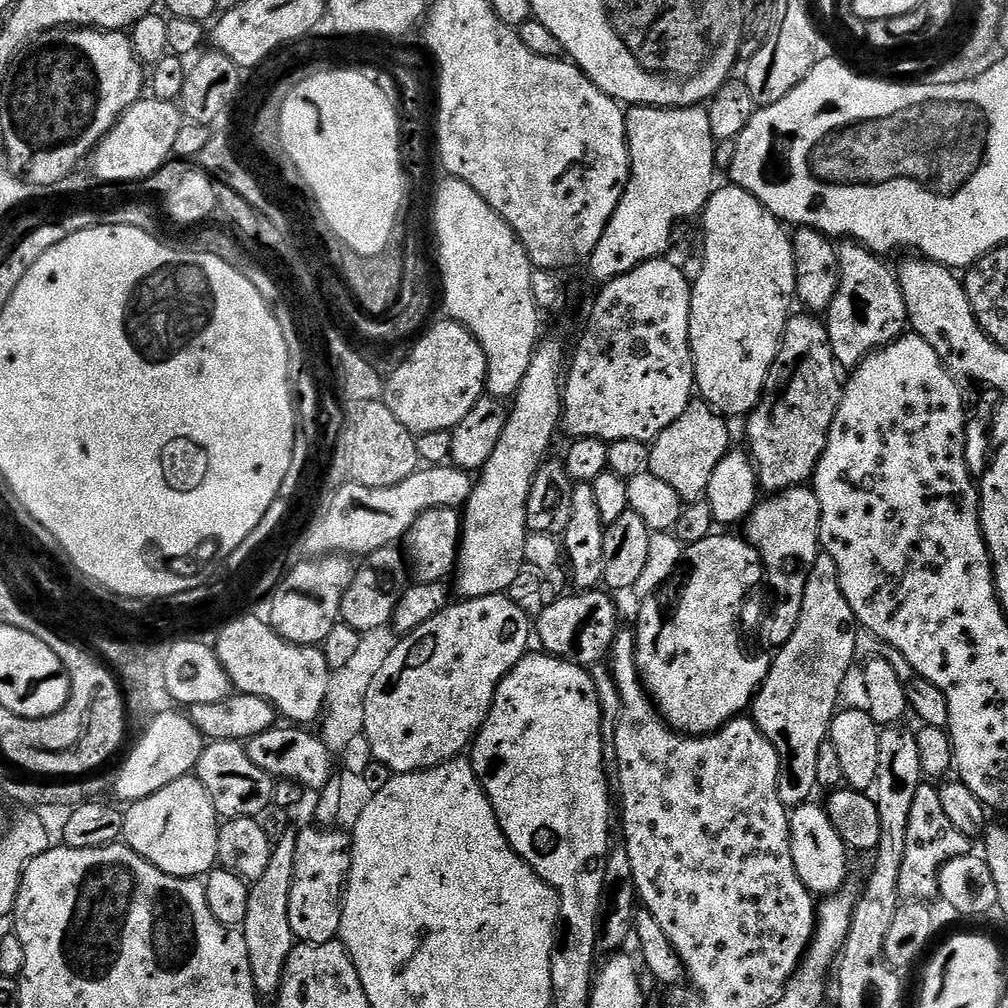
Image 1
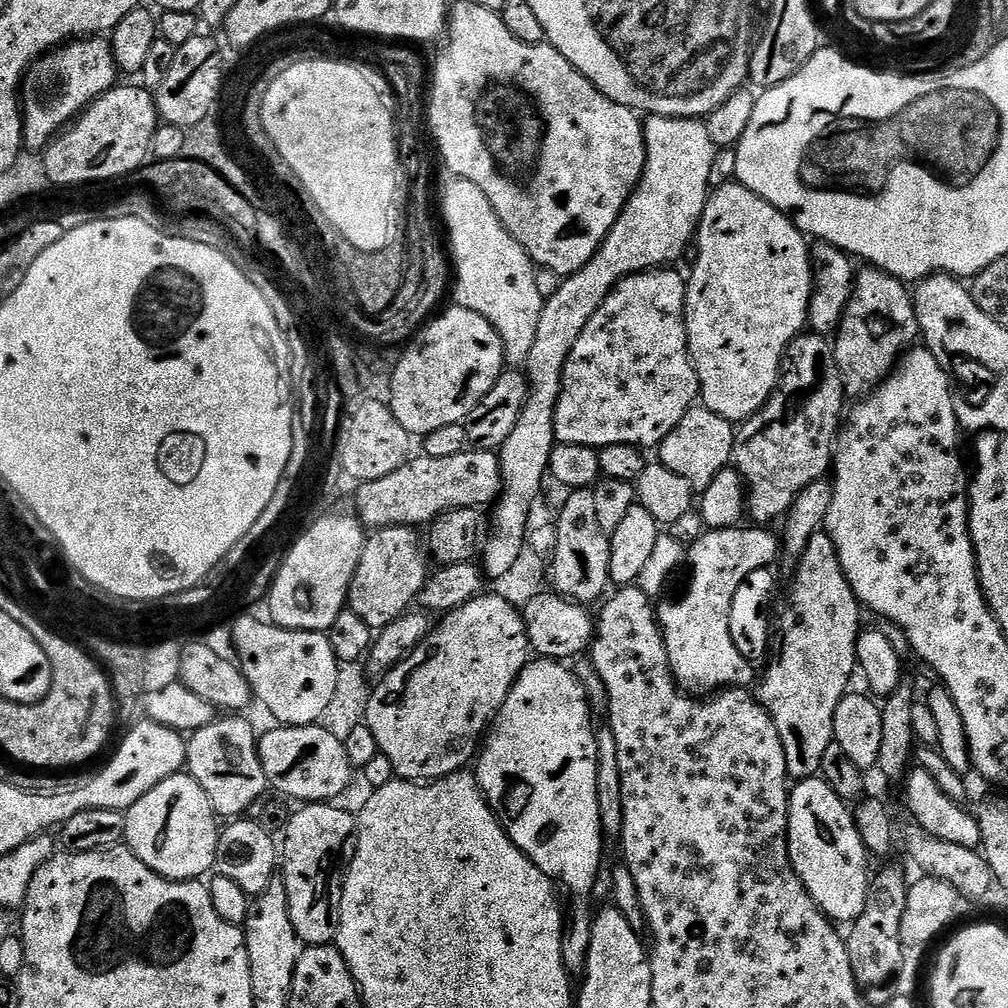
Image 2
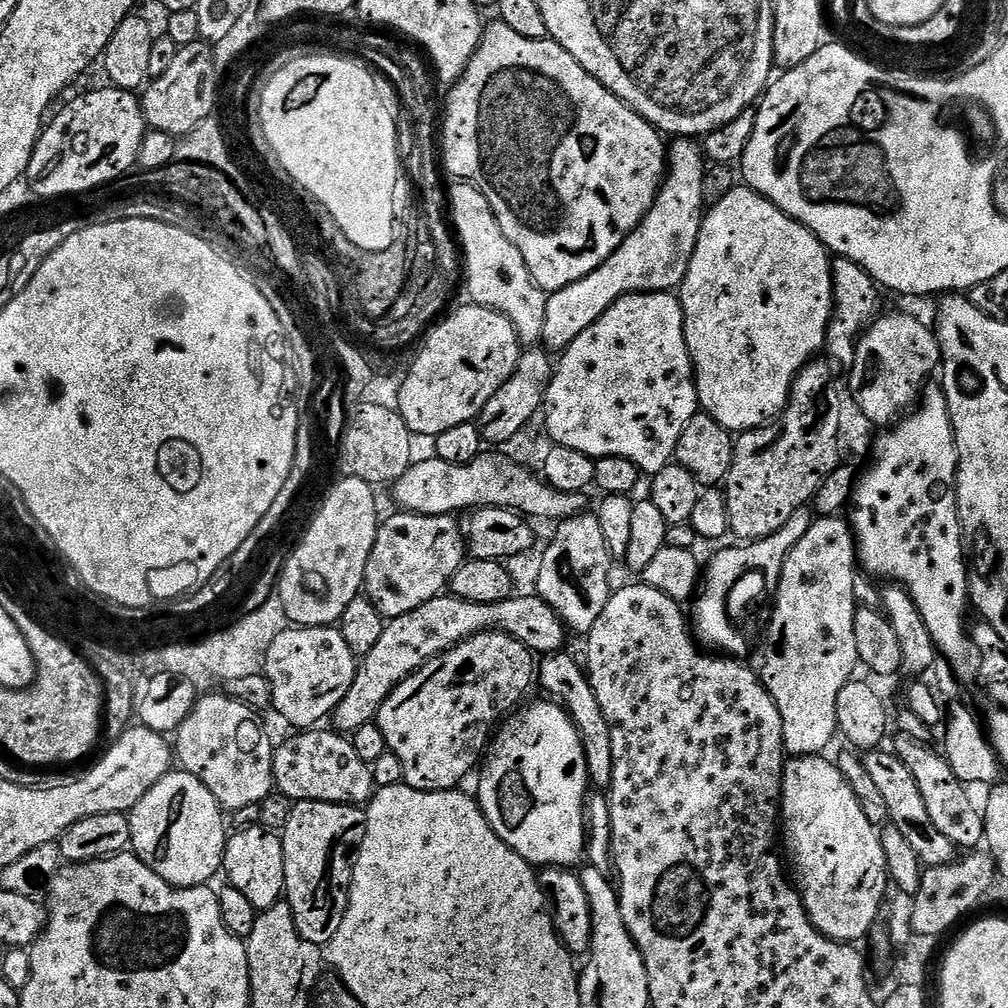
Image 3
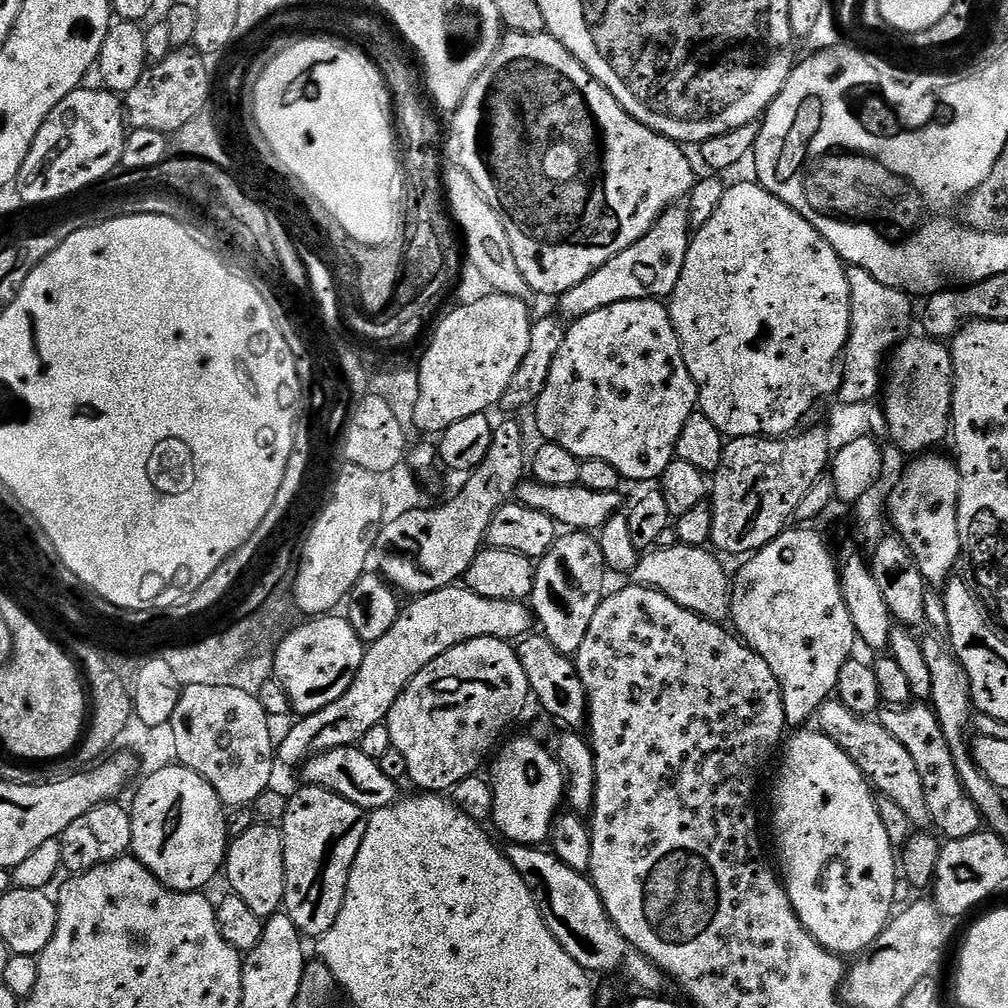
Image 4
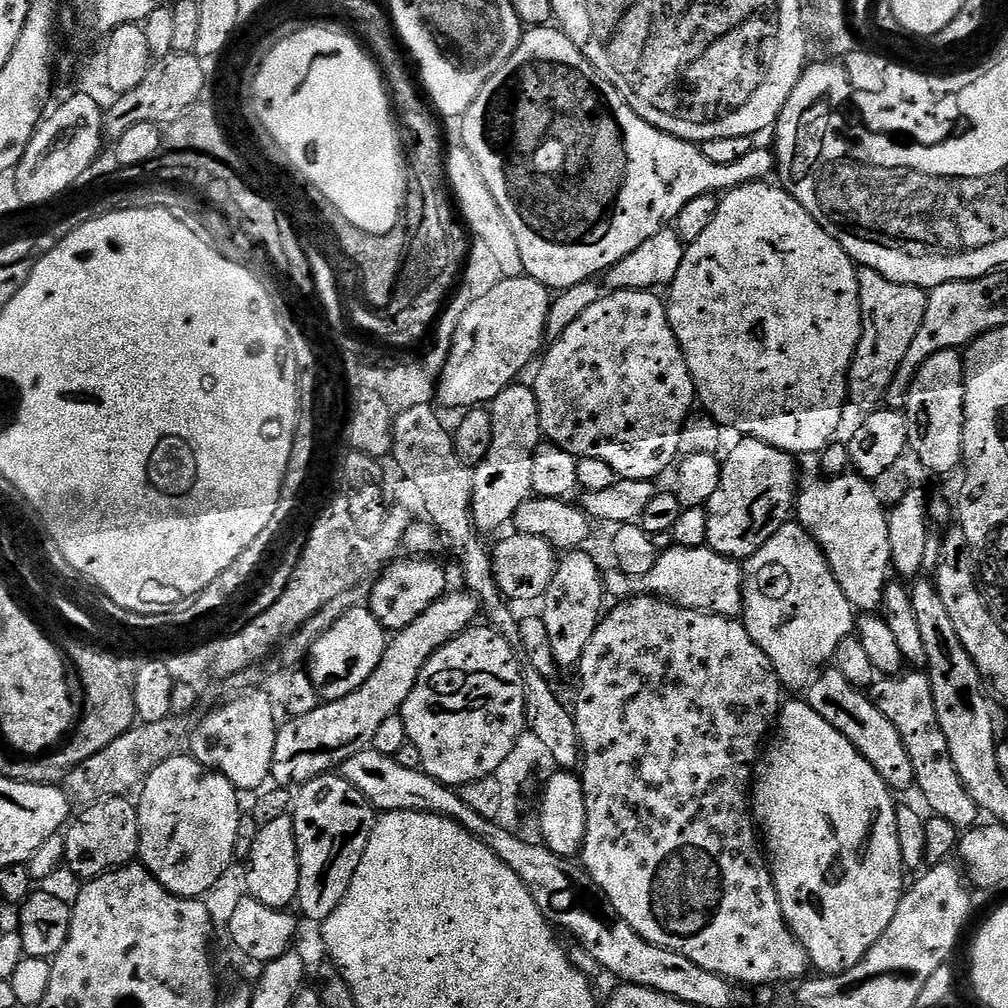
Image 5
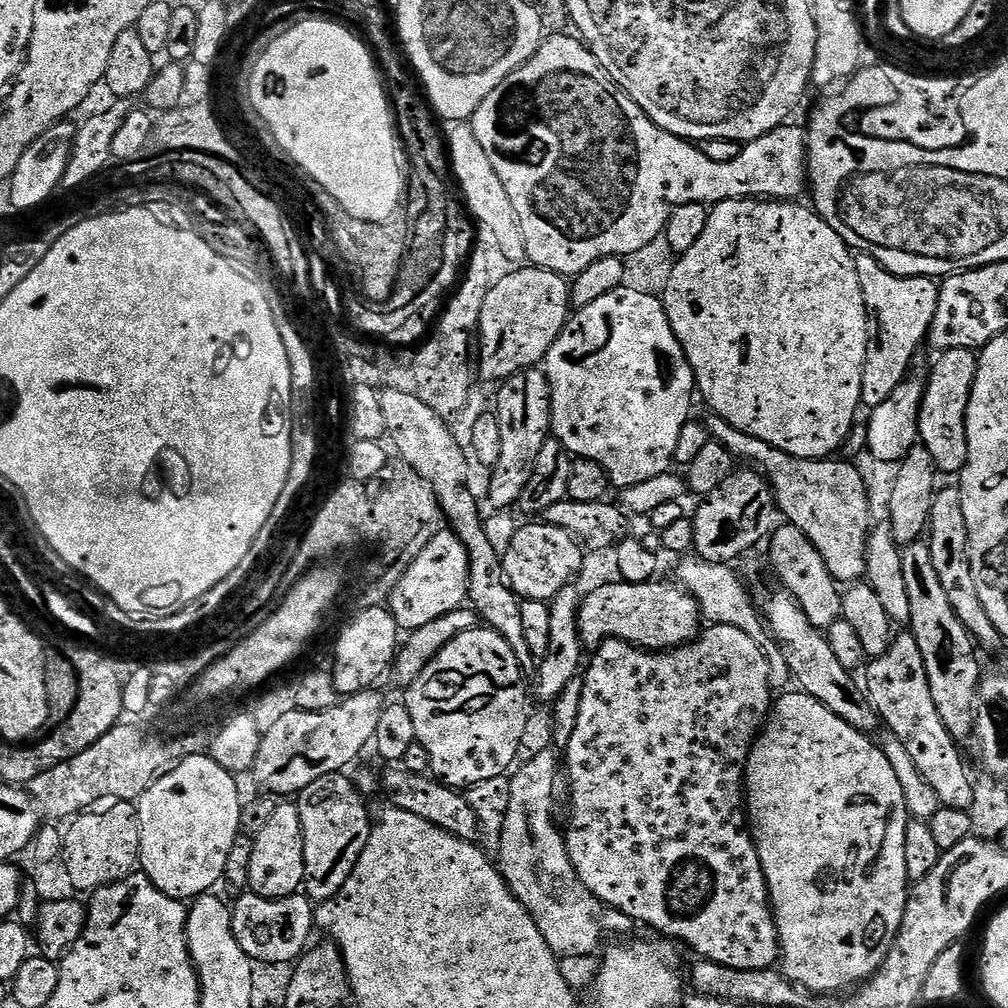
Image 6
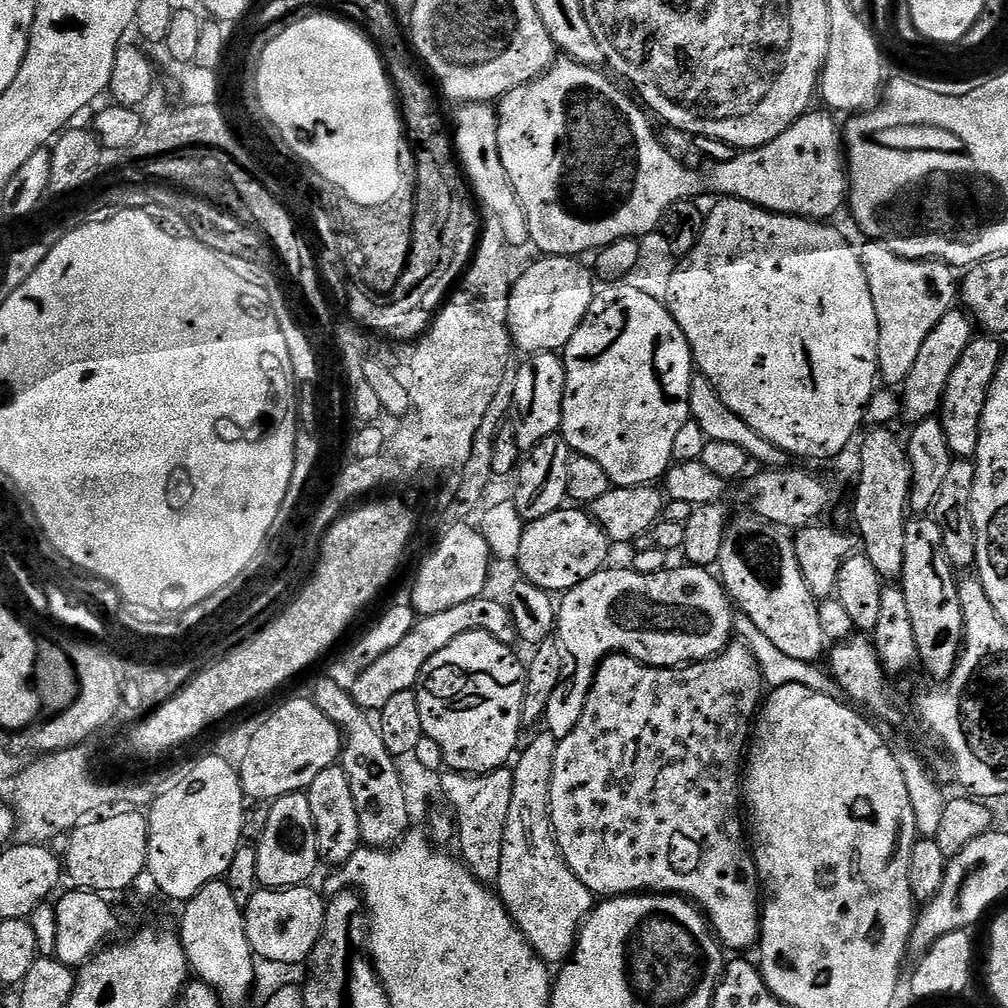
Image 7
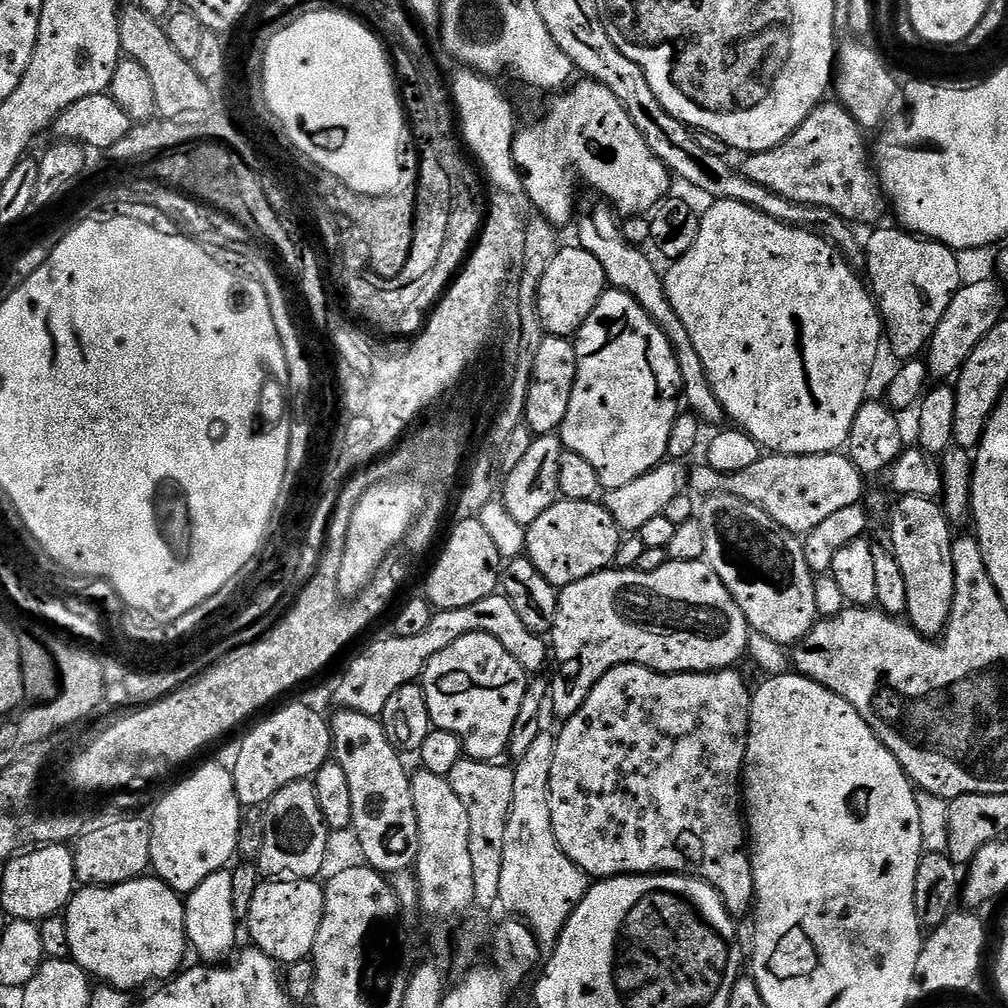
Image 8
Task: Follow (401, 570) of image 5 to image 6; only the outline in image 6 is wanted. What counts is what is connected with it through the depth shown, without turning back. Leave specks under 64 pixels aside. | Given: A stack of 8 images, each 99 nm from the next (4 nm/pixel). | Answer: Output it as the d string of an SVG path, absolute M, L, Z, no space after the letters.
M443 530L402 574L401 581L394 586L392 596L386 604L396 620L396 625L405 633L410 633L418 630L418 626L434 622L434 618L442 618L442 614L450 614L450 610L465 607L469 578L470 562L466 546L462 546L455 532Z

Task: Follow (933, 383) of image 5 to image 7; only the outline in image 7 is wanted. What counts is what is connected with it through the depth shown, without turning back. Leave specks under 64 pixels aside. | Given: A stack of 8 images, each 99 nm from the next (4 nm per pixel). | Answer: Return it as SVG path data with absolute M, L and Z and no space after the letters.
M987 334L977 335L972 343L966 346L962 358L958 358L958 366L954 366L950 374L950 382L946 382L938 419L942 422L942 430L946 430L946 442L953 457L972 458L978 450L980 419L982 410L986 406L988 391L994 382L994 374L1000 365L1002 355L1000 344L999 339Z

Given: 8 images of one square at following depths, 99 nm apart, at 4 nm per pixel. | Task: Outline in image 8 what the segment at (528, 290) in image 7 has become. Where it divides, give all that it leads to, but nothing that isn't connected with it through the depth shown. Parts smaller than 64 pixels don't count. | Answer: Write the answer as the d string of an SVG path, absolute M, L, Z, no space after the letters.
M579 246L561 247L542 274L540 289L537 290L537 310L545 333L565 338L575 337L586 318L590 318L594 306L598 306L607 284L602 262L598 262L594 254Z

